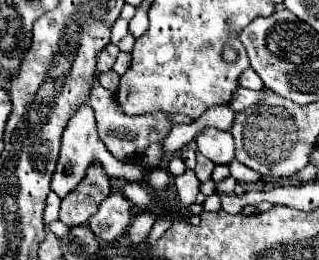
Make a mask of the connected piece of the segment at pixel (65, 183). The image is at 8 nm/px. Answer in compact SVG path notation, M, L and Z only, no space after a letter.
M82 105L82 107L76 111L76 115L68 121L66 137L62 137L60 159L58 159L54 177L52 177L52 191L54 191L58 197L66 197L66 195L68 195L70 191L74 191L76 185L84 179L86 169L90 167L92 161L102 161L108 175L118 175L120 179L126 179L126 181L142 181L142 179L144 179L144 167L142 167L142 165L116 161L116 159L108 153L108 149L104 147L104 143L98 139L96 121L94 121L94 111L92 111L88 105Z

